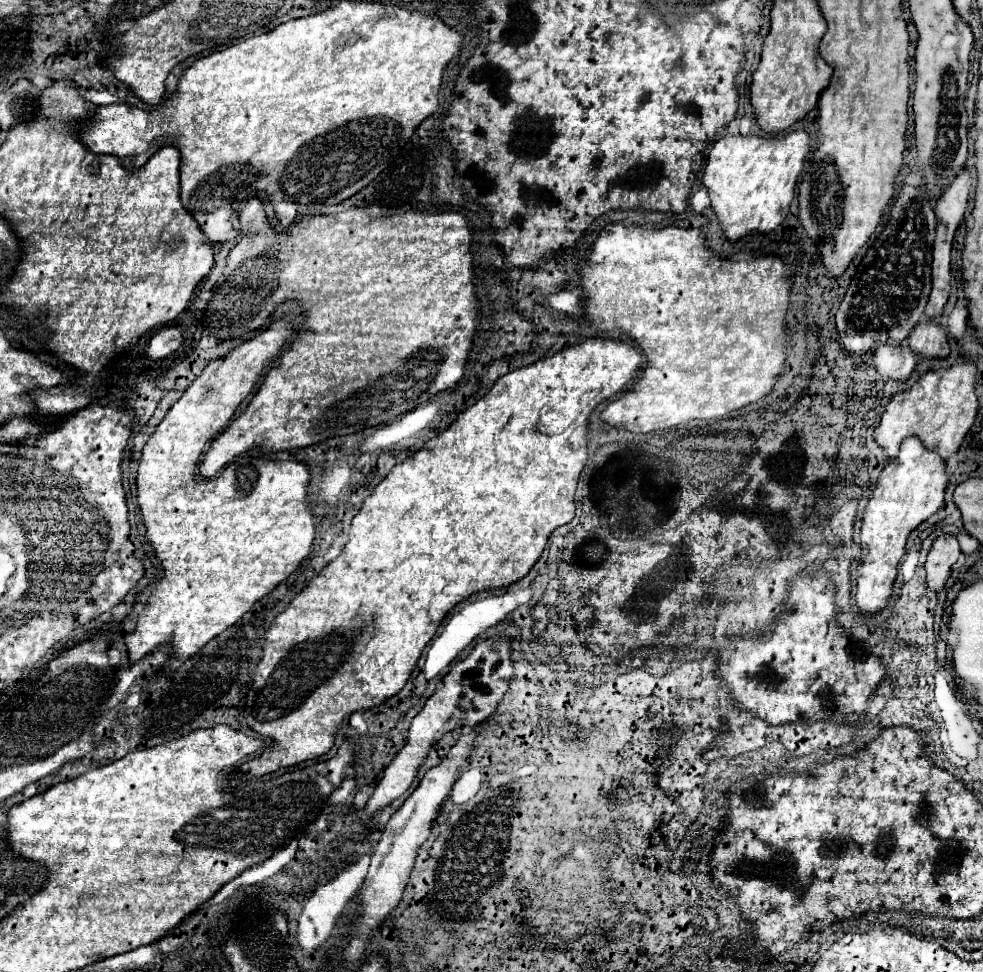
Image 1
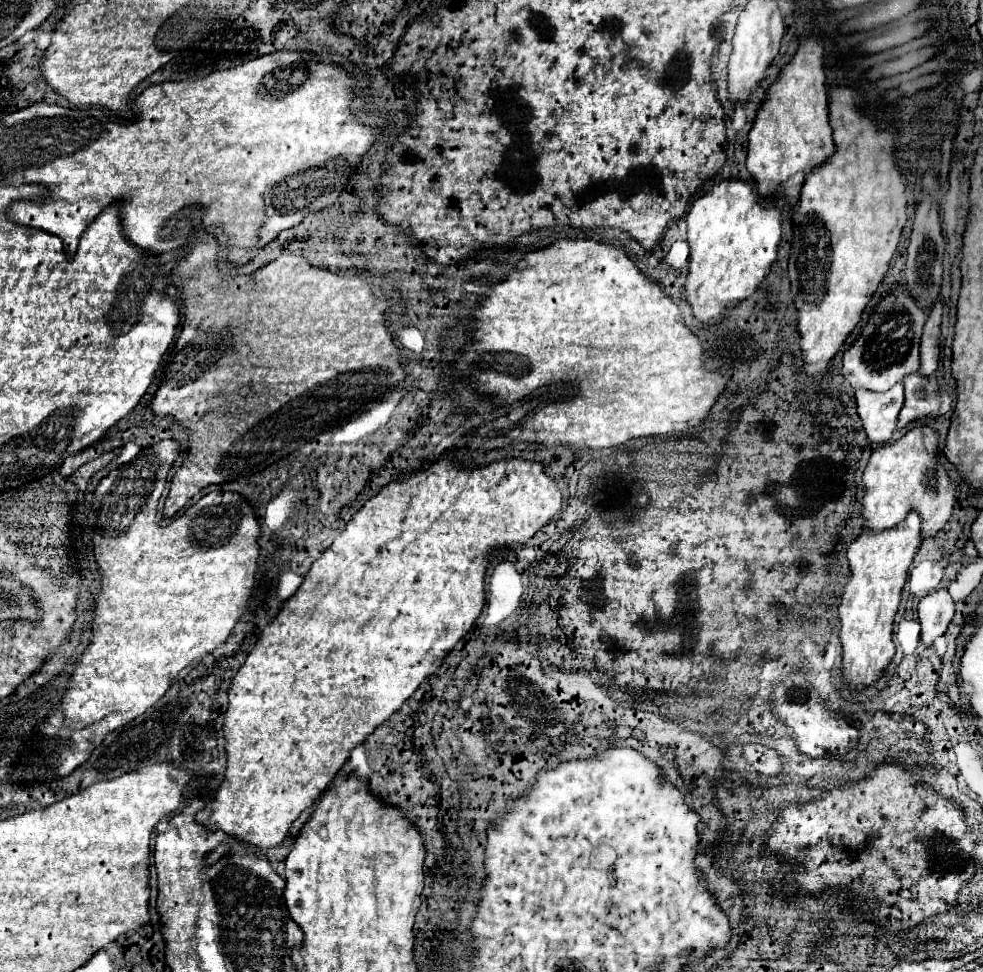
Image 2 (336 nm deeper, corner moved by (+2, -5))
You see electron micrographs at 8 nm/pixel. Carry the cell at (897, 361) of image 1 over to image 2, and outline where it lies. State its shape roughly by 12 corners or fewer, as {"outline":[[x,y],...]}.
{"outline":[[902,383],[858,389],[858,415],[874,443],[890,441],[904,405]]}

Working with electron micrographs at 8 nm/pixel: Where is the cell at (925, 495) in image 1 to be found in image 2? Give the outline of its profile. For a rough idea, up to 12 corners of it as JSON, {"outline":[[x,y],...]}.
{"outline":[[918,511],[848,547],[842,669],[872,685],[922,543]]}

